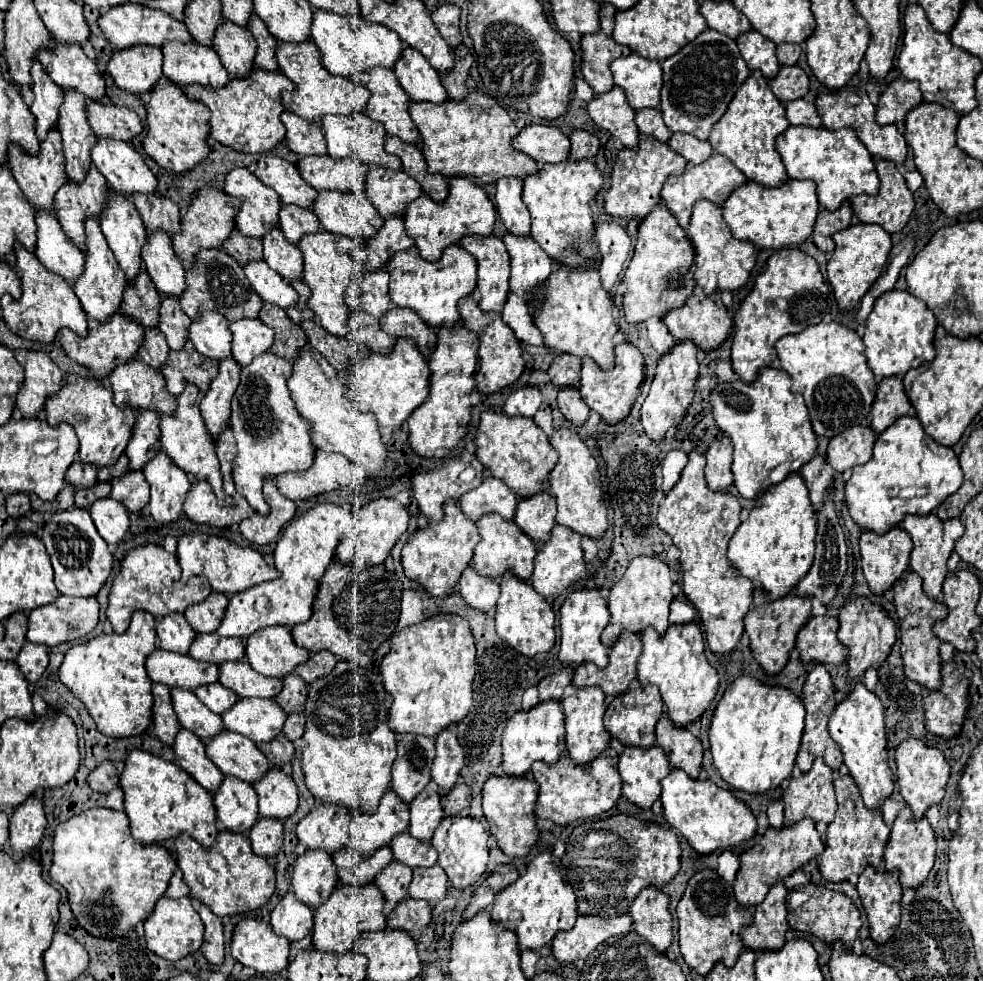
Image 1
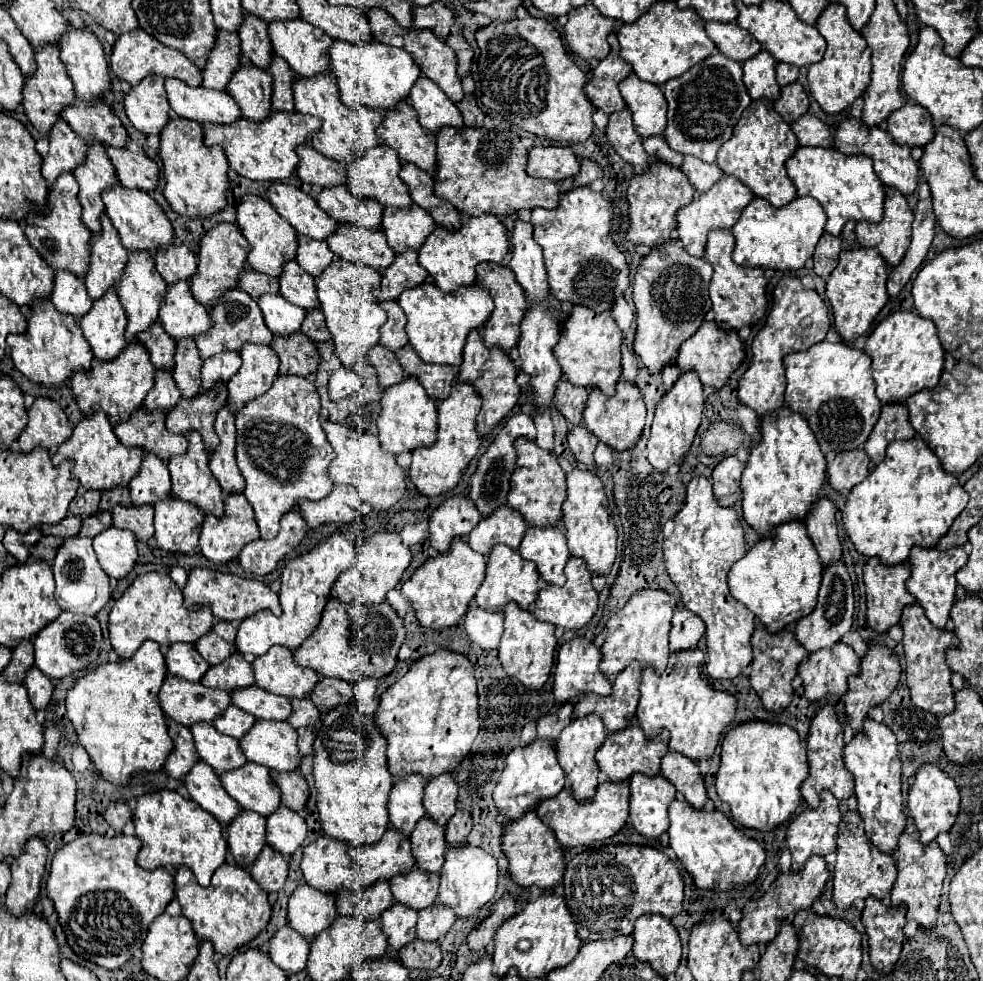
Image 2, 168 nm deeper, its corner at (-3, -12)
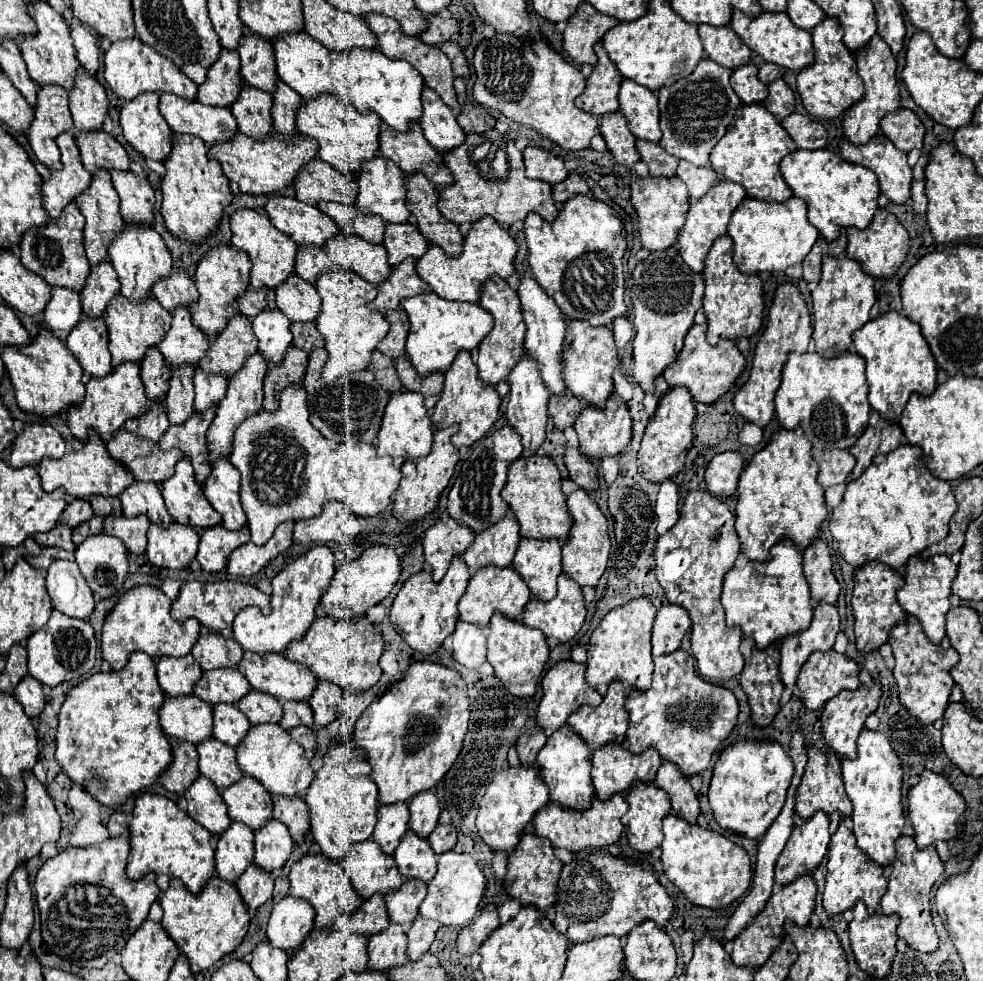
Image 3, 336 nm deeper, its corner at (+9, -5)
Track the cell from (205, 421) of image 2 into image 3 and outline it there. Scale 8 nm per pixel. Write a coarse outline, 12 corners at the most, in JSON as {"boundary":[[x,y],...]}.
{"boundary":[[215,409],[193,413],[181,425],[169,425],[159,445],[169,439],[191,459],[195,477],[203,483],[211,469],[207,463],[207,429]]}

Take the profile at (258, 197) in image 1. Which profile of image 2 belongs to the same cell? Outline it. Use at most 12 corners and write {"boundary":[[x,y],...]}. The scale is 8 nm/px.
{"boundary":[[259,196],[237,206],[249,266],[281,276],[297,232]]}

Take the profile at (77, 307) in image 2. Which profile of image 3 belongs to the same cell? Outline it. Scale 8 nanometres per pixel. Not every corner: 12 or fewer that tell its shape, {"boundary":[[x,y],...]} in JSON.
{"boundary":[[51,287],[45,323],[69,333],[81,319],[79,293]]}

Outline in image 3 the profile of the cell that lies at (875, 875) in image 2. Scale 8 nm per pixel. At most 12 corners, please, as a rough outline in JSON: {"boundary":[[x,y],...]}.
{"boundary":[[845,825],[829,841],[823,907],[839,915],[887,889],[883,867]]}

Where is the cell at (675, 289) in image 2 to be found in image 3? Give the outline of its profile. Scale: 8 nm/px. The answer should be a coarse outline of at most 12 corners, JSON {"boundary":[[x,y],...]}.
{"boundary":[[671,245],[633,271],[633,377],[643,391],[683,347],[703,275]]}

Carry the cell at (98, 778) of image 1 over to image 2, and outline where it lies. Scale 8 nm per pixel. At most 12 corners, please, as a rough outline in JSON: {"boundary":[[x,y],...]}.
{"boundary":[[113,802],[105,820],[121,832],[131,820],[125,802]]}

